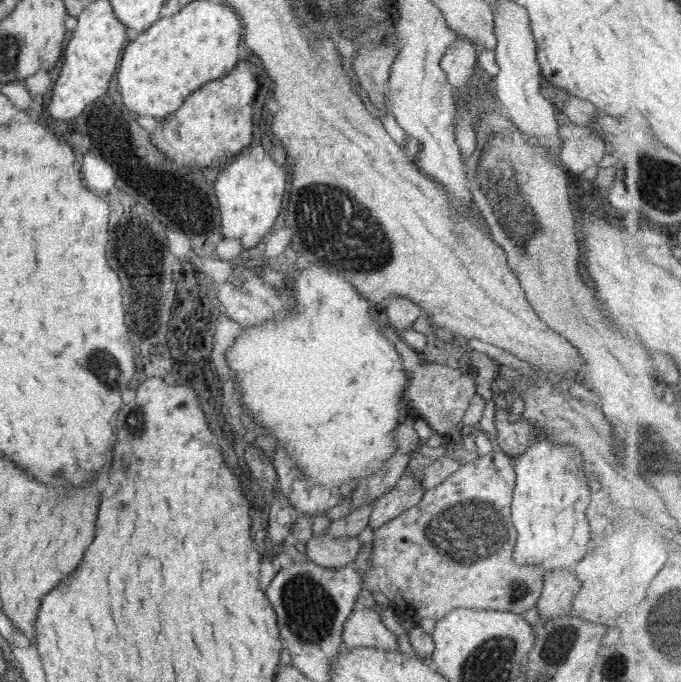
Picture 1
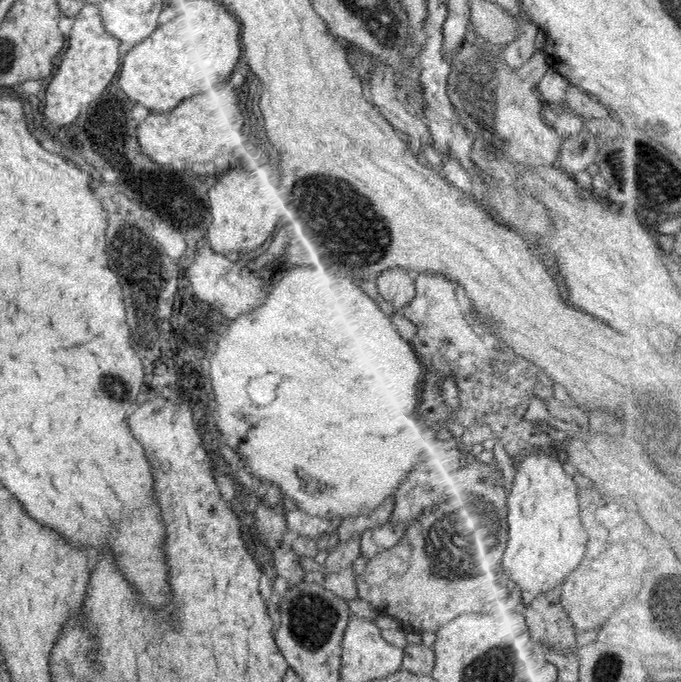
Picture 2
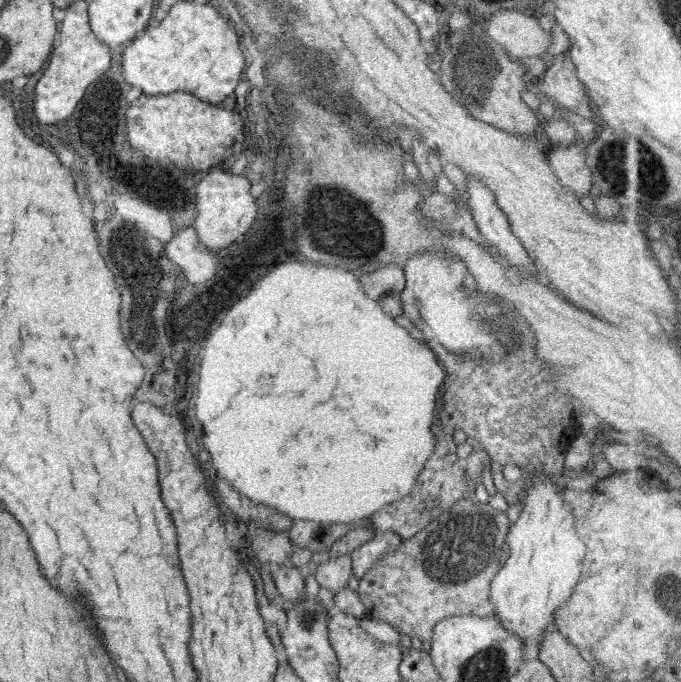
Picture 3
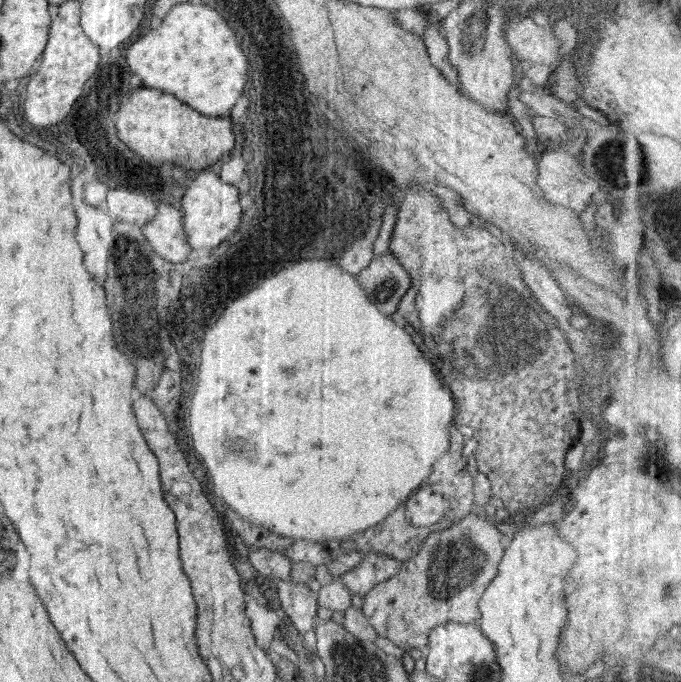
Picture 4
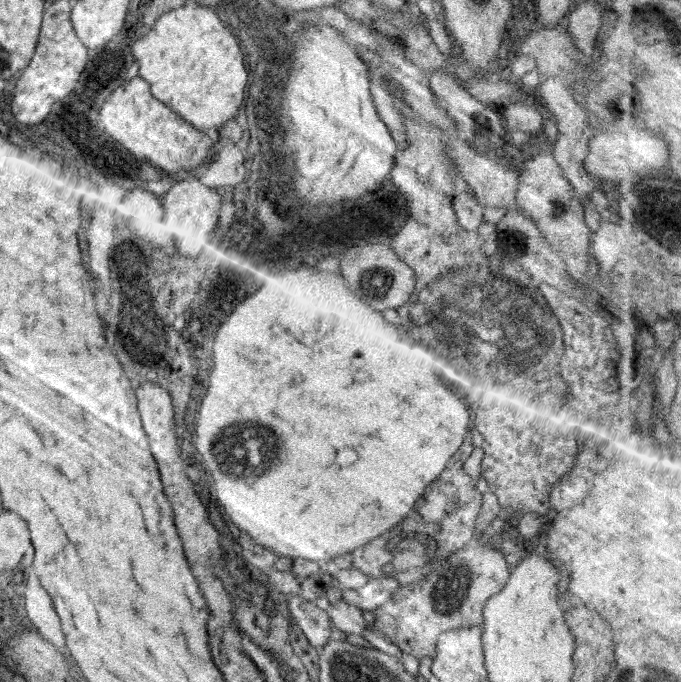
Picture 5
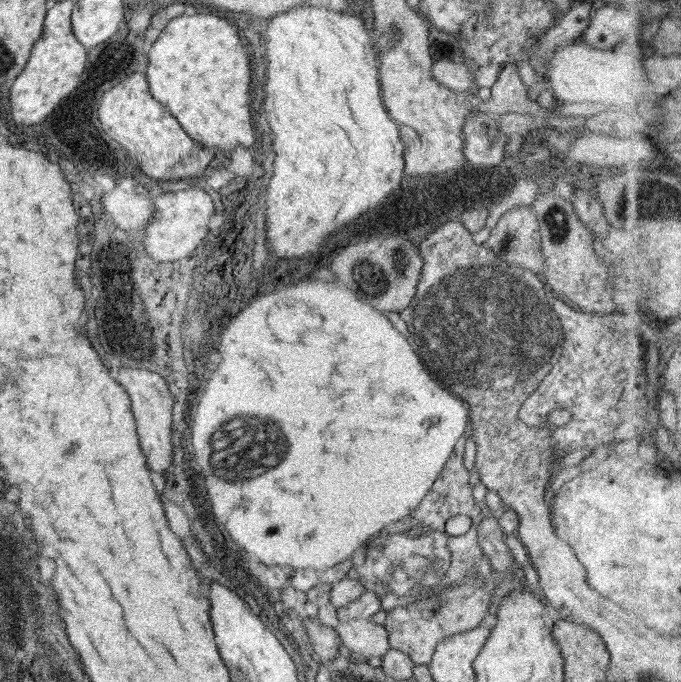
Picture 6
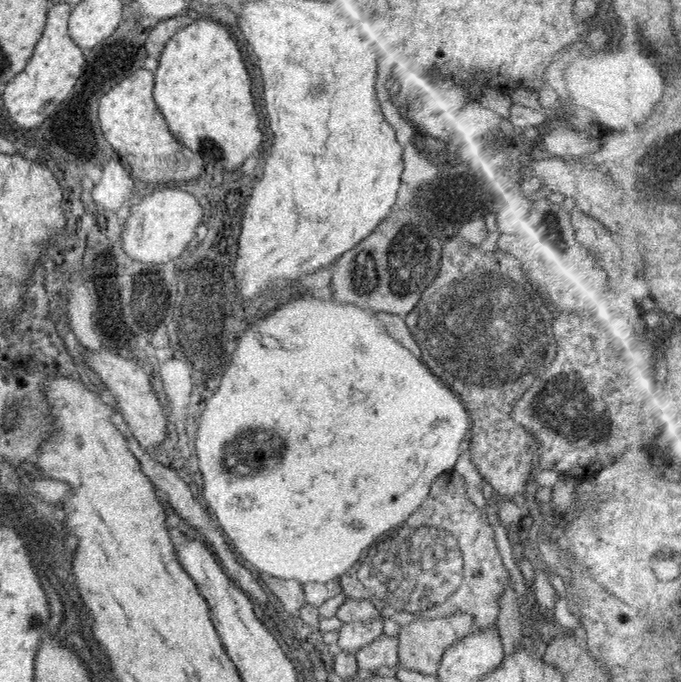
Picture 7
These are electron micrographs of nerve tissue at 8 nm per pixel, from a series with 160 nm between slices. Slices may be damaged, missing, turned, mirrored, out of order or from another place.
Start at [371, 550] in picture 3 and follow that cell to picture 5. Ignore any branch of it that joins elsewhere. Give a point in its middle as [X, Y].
[375, 591]

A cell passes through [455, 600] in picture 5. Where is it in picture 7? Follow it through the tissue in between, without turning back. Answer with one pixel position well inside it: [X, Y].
[420, 642]

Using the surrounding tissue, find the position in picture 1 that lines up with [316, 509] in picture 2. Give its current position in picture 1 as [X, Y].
[313, 504]

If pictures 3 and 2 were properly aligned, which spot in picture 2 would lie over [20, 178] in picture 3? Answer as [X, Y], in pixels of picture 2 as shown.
[23, 183]

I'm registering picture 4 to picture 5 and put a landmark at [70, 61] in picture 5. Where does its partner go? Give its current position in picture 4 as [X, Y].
[75, 63]

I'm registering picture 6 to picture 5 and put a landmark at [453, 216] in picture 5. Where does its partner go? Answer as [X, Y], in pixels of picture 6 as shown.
[458, 218]

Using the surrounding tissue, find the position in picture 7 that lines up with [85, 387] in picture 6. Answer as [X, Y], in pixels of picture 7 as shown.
[87, 390]

